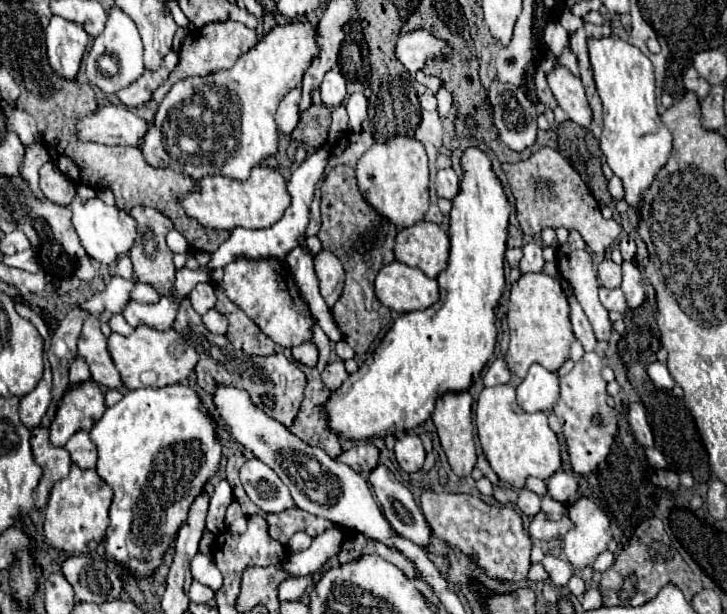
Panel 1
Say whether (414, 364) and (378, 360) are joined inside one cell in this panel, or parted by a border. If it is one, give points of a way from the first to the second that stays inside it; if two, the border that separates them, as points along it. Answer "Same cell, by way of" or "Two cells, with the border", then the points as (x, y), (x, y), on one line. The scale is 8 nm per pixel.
Same cell, by way of (399, 354)

